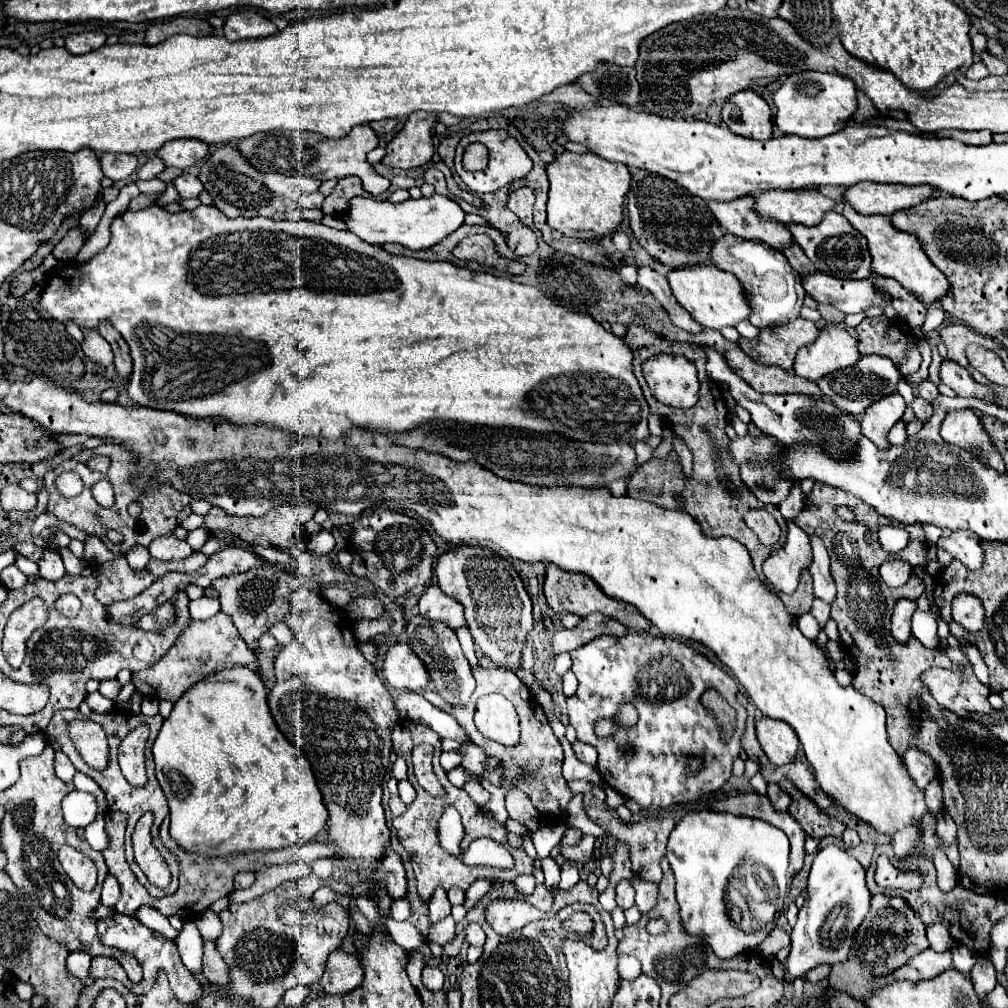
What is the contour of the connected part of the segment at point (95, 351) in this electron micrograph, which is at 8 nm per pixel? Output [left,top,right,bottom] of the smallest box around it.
[82,327,114,367]

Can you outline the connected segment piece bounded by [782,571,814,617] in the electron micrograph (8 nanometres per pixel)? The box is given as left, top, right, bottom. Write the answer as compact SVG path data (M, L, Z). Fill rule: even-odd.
M808 571L802 573L798 589L792 595L782 595L782 601L788 609L788 613L794 617L800 617L810 611L812 601L814 601L814 593L812 593L812 577Z

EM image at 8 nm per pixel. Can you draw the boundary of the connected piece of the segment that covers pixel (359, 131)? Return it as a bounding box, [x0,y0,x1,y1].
[238,125,390,195]

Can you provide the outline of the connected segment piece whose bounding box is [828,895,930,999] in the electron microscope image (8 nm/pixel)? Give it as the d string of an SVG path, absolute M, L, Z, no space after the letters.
M874 895L870 915L864 919L864 923L856 933L848 961L832 967L828 983L838 991L842 989L842 993L850 997L864 999L870 995L874 977L892 973L894 969L902 967L910 957L928 949L928 945L930 943L926 939L926 925L902 897Z

